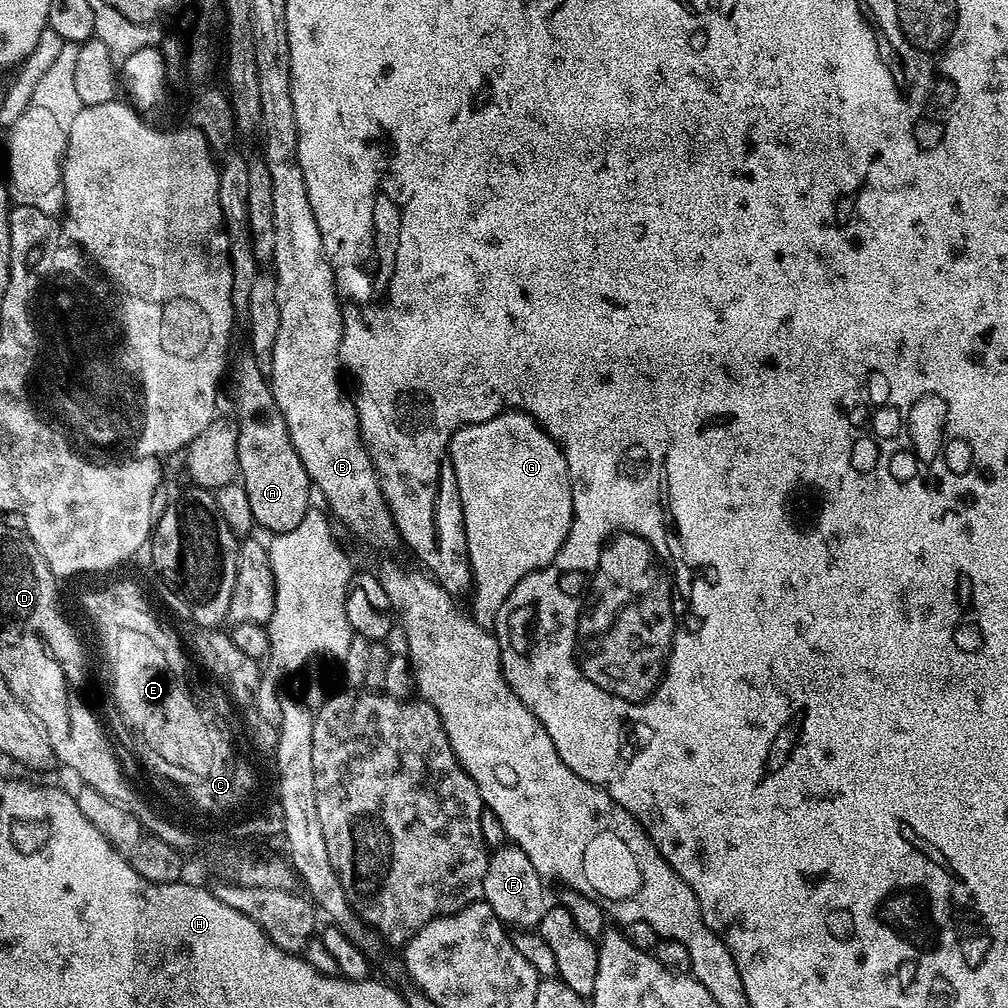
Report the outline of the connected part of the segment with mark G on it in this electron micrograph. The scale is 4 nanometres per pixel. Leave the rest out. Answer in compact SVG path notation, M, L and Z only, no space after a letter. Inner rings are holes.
M519 410L499 412L494 418L490 418L486 422L466 424L463 428L459 428L450 438L446 451L446 460L447 463L452 465L452 479L456 486L458 507L462 517L462 548L467 555L468 565L472 571L472 582L470 585L472 608L470 607L470 615L472 619L481 624L483 628L492 630L495 629L496 626L498 610L502 610L502 602L506 602L506 598L510 598L514 586L518 586L518 582L529 579L532 573L537 572L538 569L545 568L545 566L556 557L558 550L562 550L562 546L570 534L572 515L574 514L570 470L566 466L564 452L552 441L548 431L546 431L533 416Z

